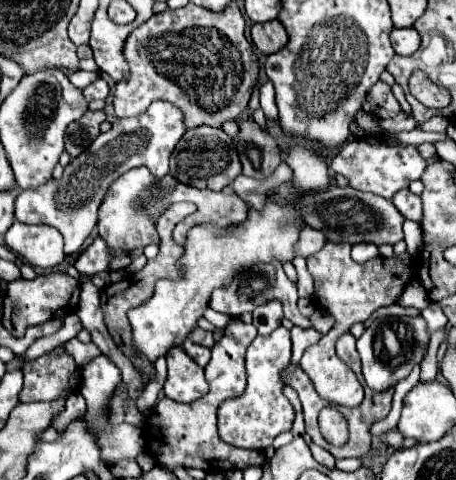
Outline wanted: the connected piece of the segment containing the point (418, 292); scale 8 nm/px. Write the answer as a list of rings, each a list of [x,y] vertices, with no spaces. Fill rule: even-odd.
[[[412,281],[410,287],[406,287],[406,291],[400,295],[398,303],[402,307],[414,307],[414,309],[426,309],[430,305],[430,299],[426,295],[426,289],[418,283],[418,281]]]

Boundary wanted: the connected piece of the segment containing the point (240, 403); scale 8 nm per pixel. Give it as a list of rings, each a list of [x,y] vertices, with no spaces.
[[[278,327],[274,333],[262,337],[258,335],[246,353],[246,371],[248,371],[248,387],[242,397],[230,399],[218,409],[218,431],[222,439],[234,447],[264,451],[272,445],[274,437],[290,431],[294,421],[294,409],[290,401],[282,395],[282,379],[280,371],[290,363],[292,343],[290,331],[286,327]]]

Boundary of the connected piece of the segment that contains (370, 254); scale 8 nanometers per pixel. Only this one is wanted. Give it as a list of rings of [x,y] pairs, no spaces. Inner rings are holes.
[[[360,243],[360,245],[354,245],[352,247],[352,259],[356,263],[366,263],[366,261],[376,259],[376,257],[380,257],[380,251],[372,243]]]

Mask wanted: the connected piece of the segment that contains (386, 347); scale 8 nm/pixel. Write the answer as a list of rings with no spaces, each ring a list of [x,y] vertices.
[[[422,317],[398,319],[396,323],[368,325],[362,337],[358,339],[358,353],[362,359],[362,373],[366,385],[372,391],[384,391],[386,387],[394,387],[412,371],[416,363],[422,361],[426,345],[428,345],[428,333],[426,333],[426,321]]]

